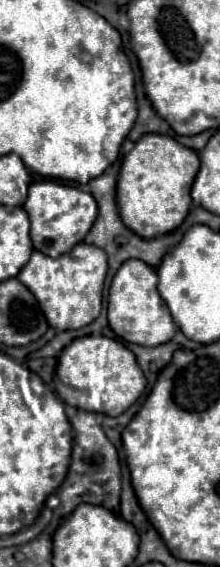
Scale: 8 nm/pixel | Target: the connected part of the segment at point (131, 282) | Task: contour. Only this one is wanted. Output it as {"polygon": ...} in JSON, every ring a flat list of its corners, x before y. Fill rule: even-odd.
{"polygon":[[139,259,125,261,113,277,113,283,109,289,107,317,109,317,111,329,129,343,143,345,143,347,157,347,161,343,171,341,177,331,173,317,169,313,169,307,157,291,157,281,159,279,155,269]]}

